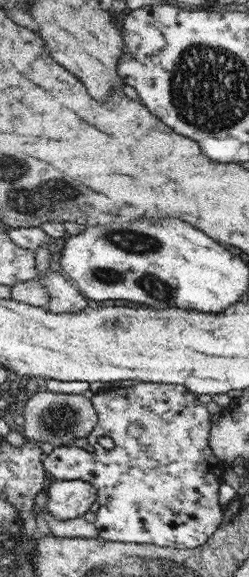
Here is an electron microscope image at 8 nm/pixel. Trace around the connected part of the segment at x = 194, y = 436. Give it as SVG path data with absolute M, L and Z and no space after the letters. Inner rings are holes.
M136 382L136 386L130 386L130 388L116 388L116 390L102 390L98 394L94 394L92 398L92 406L96 410L96 428L90 432L88 436L88 444L90 448L94 450L82 450L82 448L66 448L66 446L58 446L54 448L46 458L44 458L44 466L46 466L46 472L52 474L52 480L56 482L68 482L68 480L84 480L88 484L92 484L96 490L98 490L98 512L96 512L96 520L94 520L94 526L98 530L98 536L96 538L102 538L106 542L126 542L126 544L136 544L136 546L164 546L164 548L176 548L176 550L192 550L192 548L200 548L202 544L206 544L210 540L210 536L218 530L216 526L220 524L220 506L218 506L218 486L220 486L220 478L224 474L224 470L228 468L226 464L222 464L214 454L212 450L208 448L208 428L210 428L210 420L208 420L208 412L204 408L204 404L200 404L194 396L194 392L190 392L186 386L182 384L140 384ZM100 436L108 436L114 440L114 448L112 450L104 450L102 446L96 444L96 440Z

